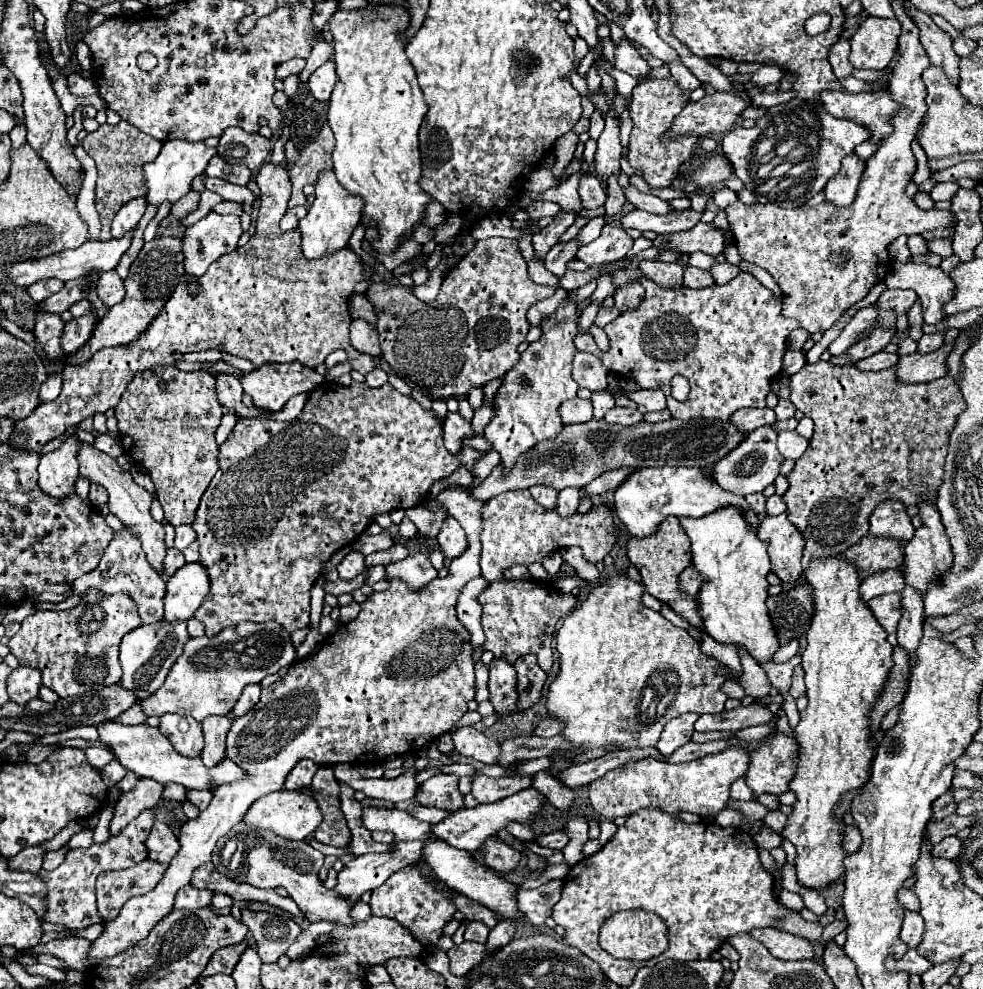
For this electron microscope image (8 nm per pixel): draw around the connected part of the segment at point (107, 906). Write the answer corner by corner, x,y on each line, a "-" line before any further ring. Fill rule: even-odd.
149,858
129,870
103,872
97,878
97,908
105,922
113,920
133,896
145,895
160,882
168,864

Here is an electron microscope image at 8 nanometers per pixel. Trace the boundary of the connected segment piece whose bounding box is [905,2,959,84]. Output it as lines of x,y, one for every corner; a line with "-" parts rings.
905,4
909,8
909,16
913,16
913,22
919,28
919,40
921,46
925,48
931,64
941,66
945,74
957,84
959,82
959,56
951,48
951,36
943,32
929,14
913,8
913,4

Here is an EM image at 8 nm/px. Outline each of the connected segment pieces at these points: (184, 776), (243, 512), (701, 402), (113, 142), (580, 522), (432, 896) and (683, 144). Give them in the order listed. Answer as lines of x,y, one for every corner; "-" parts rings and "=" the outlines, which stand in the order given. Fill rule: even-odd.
103,722
97,726
99,730
99,742
103,746
109,748
109,752
113,754
113,758
127,770
131,770
137,778
151,778
157,780
161,784
167,782
175,782
185,786
187,790
209,790
211,780
221,786
233,780
239,780
245,776
245,772
233,764
231,760
221,760
219,766
215,768
207,768
203,766
201,758
185,758
181,756
177,750
173,750
173,746
169,744
169,740
161,734
159,728
151,728
147,724
139,724
139,726
127,726
121,722
=
323,382
319,388
315,388
315,390
309,394
309,400
307,400
307,404
305,404
305,408
303,408
301,416
299,416
299,418
295,418
293,422
275,422
275,420
267,420
265,416
259,416
259,418
239,418
239,420
237,420
237,426
233,428
233,432
229,434
229,438
221,444
221,454
219,454
219,474
211,480
209,488
205,490
205,494
203,494
203,498
201,498
201,504
199,504
199,508
197,508
197,514
195,514
195,522
191,524
191,526
193,526
193,530
197,532
199,554
201,554
199,564
203,564
203,566
205,566
205,570
207,570
207,574
209,574
209,580
211,580
211,592
205,596
203,606
195,612
195,618
197,618
197,620
201,620
201,622
205,624
205,634
207,634
207,636
217,636
223,628
227,628
227,626
235,626
235,624
239,624
239,622
243,622
243,620
249,620
249,622
269,622
269,620
275,620
275,622
283,624
283,628
285,628
287,632
295,632
295,630
305,628
305,626
309,624
309,590
311,590
311,586
319,580
319,576
321,576
321,566
323,566
323,564
325,564
325,562
327,562
327,560
329,560
337,550
341,550
343,546
351,544
357,536
361,536
361,534
363,534
363,530
365,530
365,528
375,520
375,516
377,516
377,514
393,512
393,510
409,510
409,508
413,508
413,506
419,506
419,504
429,496
431,486
433,486
435,482
439,482
439,480
443,480
443,478
451,476
459,466
465,466
465,468
473,474
473,478
475,478
473,466
475,466
475,462
477,462
479,458
483,458
483,456
485,456
485,452
475,450
475,448
471,448
471,446
463,446
463,448
459,450
459,454
457,454
457,456
455,456
455,454
449,454
449,452
445,450
445,446
443,446
443,422
441,422
441,420
437,420
435,412
433,412
433,410
425,410
425,408
423,408
423,406
421,406
413,396
405,396
405,394
397,392
391,384
383,384
381,388
369,388
367,384
357,384
357,382
353,382
351,386
341,386
341,384
337,384
337,382
=
739,272
729,284
707,288
663,288
651,280
641,280
647,294
633,310
621,312
603,330
609,336
609,350
599,352
601,362
609,372
631,378
639,388
663,390
673,418
721,418
727,420
739,408
765,408
765,396
771,390
771,380
783,370
783,356
787,352
787,336
799,328
797,320
781,316
781,298
767,290
757,278
-
681,374
689,380
691,392
687,402
677,402
671,396
671,378
=
119,122
117,126
103,124
97,132
87,134
85,140
81,142
81,146
97,162
97,170
99,170
97,198
101,198
101,200
97,200
97,210
101,214
101,224
103,224
101,232
103,232
103,236
109,236
111,220
119,212
119,208
133,198
145,196
145,174
141,172
141,168
147,162
153,162
157,158
157,154
161,150
161,142
151,138
149,134
143,134
129,122
=
511,490
499,494
485,502
481,508
483,518
483,532
481,532
481,570
487,582
503,578
503,570
515,564
529,566
551,552
567,546
581,546
585,558
593,564
603,560
607,552
613,550
617,544
619,528
615,526
613,510
609,504
599,502
593,504
587,514
573,514
573,516
559,516
557,508
541,508
529,494
529,490
=
421,862
415,868
405,868
401,872
395,872
383,886
373,890
369,906
375,916
397,920
423,946
435,946
437,940
443,936
443,926
451,922
453,914
457,912
453,900
445,892
441,892
437,884
439,880
437,876
433,876
429,864
=
675,78
649,80
633,88
633,100
629,110
635,126
629,140
627,158
633,168
639,168
643,172
643,178
651,188
669,188
673,180
679,176
681,164
685,164
697,148
699,138
693,134
683,134
683,136
673,136
669,140
663,140
663,134
673,126
675,116
685,108
687,102
689,102
689,94
685,94
679,88

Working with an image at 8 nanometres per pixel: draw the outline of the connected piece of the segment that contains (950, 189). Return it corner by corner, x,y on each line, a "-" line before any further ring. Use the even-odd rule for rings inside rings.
943,182
943,184
935,184
933,190
929,192
929,196
931,196
933,202
939,202
939,200
951,200
951,198
955,196
953,192
957,192
957,190
959,190
959,186
957,186
955,182

